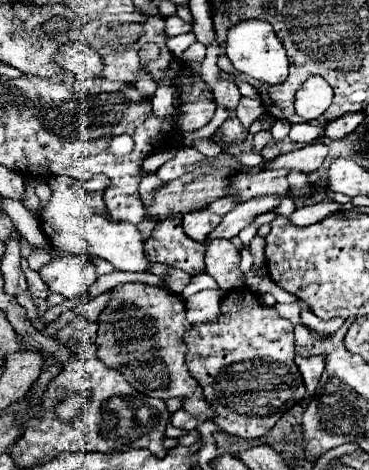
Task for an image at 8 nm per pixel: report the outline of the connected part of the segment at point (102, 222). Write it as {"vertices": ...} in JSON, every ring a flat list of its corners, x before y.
{"vertices":[[49,177,47,185,53,195,51,201,43,207,41,229,61,251,75,255,97,255,109,261,119,271,147,271,149,259,143,249,141,231,125,221,111,221,103,211,103,193,109,187,105,177,93,177,89,181,75,181,71,177]]}

